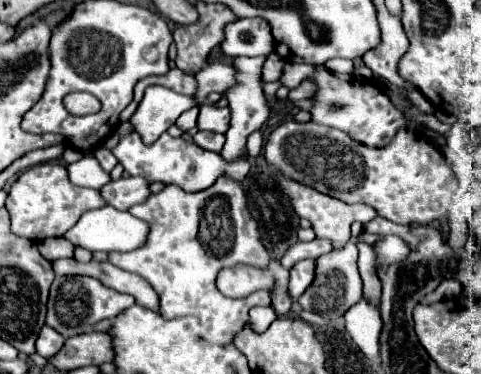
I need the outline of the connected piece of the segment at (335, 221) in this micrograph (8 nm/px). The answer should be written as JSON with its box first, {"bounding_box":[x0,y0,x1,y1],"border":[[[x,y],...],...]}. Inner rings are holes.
{"bounding_box":[274,172,376,248],"border":[[[274,172],[274,180],[276,180],[278,188],[282,188],[282,192],[286,192],[286,196],[288,196],[292,208],[294,208],[294,214],[298,214],[300,218],[310,220],[312,230],[316,232],[316,236],[318,238],[330,238],[334,242],[334,248],[342,248],[348,242],[352,222],[370,222],[372,218],[376,218],[374,208],[370,208],[368,204],[352,204],[350,206],[350,204],[334,200],[334,198],[322,194],[322,192],[316,192],[314,188],[298,184],[298,182],[290,180],[288,176],[282,176],[280,172]]]}

